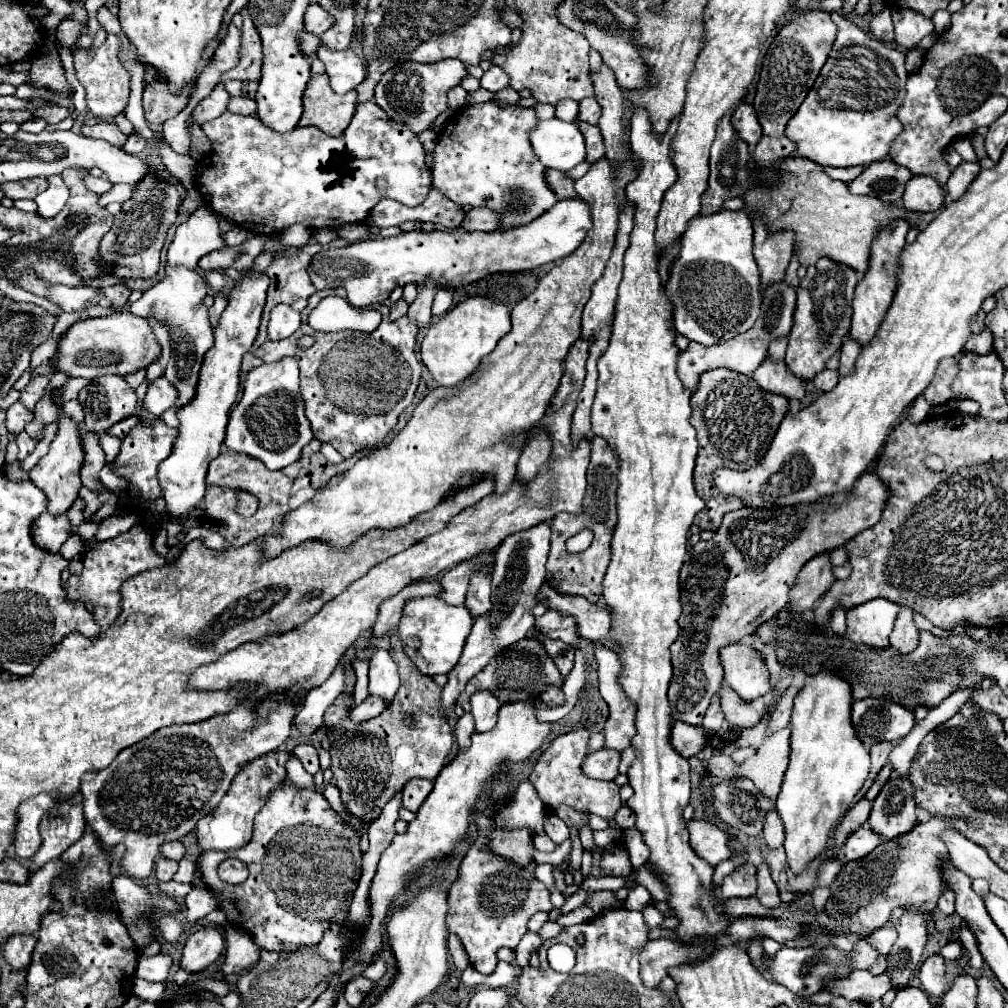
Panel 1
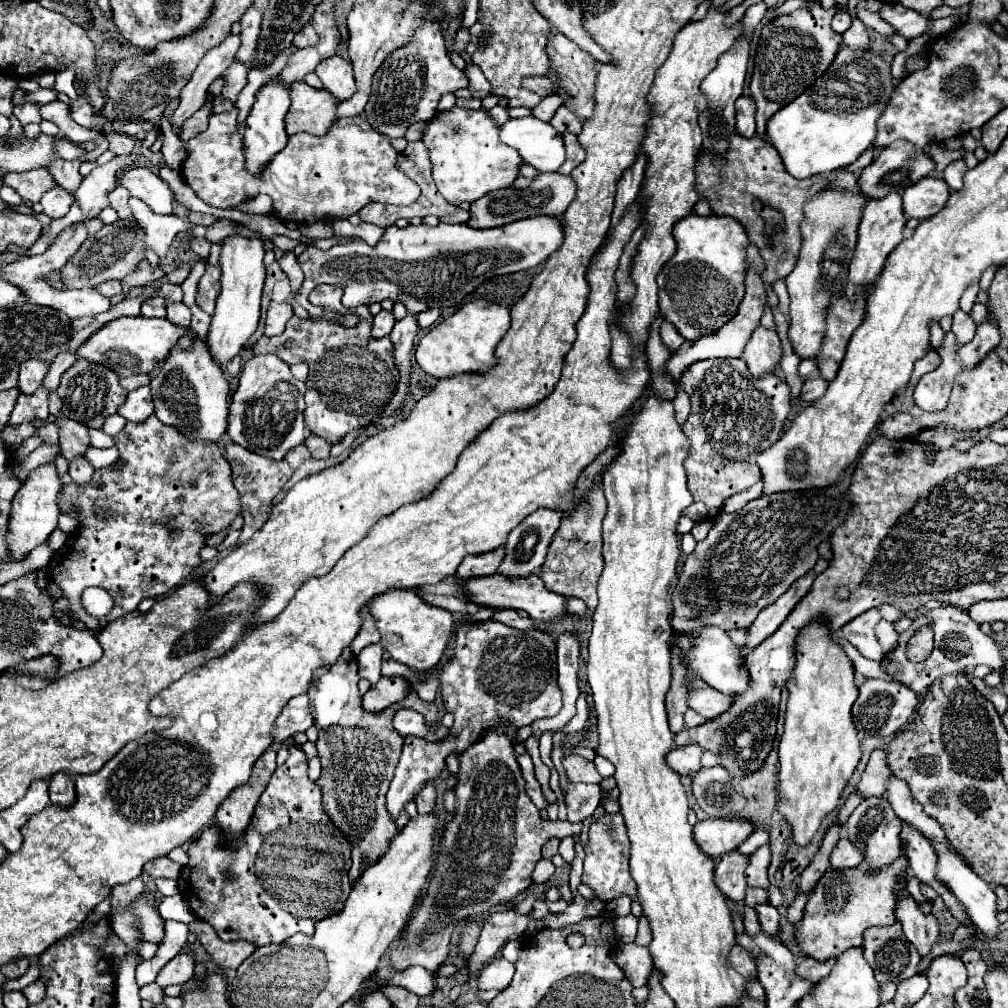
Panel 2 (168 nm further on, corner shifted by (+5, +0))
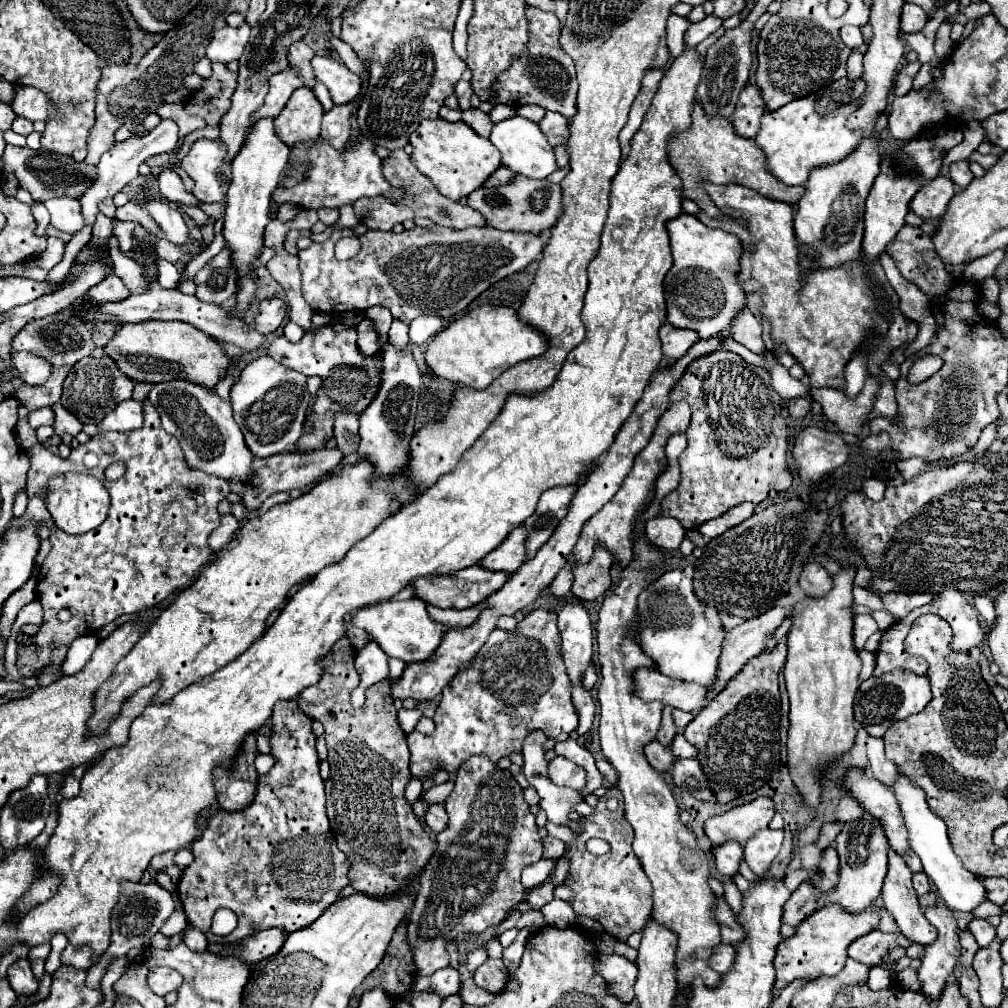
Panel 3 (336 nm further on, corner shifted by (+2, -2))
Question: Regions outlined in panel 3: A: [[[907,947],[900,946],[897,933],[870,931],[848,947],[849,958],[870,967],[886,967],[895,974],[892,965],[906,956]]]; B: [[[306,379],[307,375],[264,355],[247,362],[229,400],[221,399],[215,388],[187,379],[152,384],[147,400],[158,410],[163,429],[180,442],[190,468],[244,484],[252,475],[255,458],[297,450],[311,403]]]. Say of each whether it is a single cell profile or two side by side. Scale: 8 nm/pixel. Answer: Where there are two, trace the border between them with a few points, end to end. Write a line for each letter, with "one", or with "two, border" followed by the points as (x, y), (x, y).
A: one
B: two, border (229, 399), (236, 426), (241, 432), (247, 449), (254, 458)

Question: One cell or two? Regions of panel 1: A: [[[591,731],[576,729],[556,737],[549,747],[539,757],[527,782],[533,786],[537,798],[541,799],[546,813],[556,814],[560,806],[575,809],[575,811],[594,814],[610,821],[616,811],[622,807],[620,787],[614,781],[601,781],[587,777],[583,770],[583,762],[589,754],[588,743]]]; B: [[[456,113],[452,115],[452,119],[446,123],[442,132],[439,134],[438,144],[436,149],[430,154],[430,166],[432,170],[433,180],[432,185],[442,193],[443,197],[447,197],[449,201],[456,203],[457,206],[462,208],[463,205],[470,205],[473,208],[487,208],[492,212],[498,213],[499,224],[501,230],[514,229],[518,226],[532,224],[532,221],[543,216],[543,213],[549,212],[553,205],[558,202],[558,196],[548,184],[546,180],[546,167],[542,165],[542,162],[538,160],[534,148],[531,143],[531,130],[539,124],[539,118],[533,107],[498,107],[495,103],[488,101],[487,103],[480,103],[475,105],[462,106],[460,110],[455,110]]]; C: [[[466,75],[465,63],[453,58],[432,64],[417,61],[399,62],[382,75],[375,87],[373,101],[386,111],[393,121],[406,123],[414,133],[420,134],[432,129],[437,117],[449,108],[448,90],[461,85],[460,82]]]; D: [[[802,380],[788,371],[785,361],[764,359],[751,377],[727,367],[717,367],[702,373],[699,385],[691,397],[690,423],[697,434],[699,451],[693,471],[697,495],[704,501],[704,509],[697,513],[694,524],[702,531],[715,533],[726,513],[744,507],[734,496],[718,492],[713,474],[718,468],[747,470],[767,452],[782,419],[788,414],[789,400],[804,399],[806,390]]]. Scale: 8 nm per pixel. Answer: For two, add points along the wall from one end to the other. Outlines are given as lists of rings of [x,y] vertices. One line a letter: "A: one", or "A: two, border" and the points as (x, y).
A: one
B: one
C: one
D: two, border (751, 377), (765, 392), (781, 395), (788, 400)

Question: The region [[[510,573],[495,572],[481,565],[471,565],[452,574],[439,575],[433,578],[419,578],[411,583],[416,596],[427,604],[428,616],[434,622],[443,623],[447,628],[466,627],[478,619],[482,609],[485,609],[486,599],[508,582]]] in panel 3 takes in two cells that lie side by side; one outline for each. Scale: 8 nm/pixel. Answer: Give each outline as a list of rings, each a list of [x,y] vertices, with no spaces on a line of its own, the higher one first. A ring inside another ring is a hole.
[[[477,564],[452,574],[439,575],[433,578],[419,578],[417,582],[411,583],[411,586],[414,587],[416,596],[425,601],[426,604],[443,609],[467,609],[467,607],[474,607],[485,602],[490,595],[500,590],[510,577],[510,573],[489,571],[489,569]]]
[[[482,602],[474,607],[467,607],[467,609],[443,609],[427,604],[427,613],[434,622],[443,623],[443,626],[447,628],[466,627],[478,619],[480,611],[485,609],[485,606],[486,603]]]

